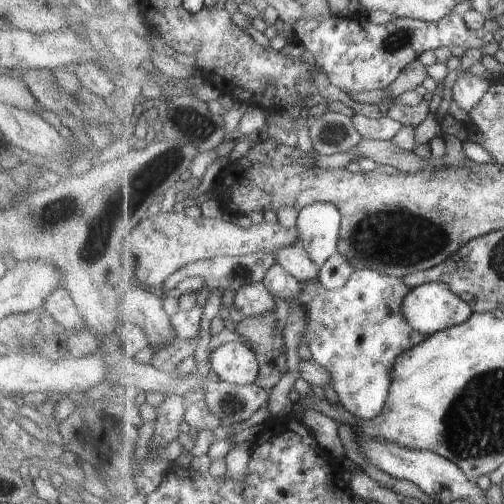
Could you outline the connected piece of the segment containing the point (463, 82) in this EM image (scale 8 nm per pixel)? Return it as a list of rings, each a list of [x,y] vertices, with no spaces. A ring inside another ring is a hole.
[[[469,70],[456,71],[457,78],[452,86],[452,98],[459,108],[467,114],[471,114],[471,110],[483,100],[483,96],[487,94],[490,87],[490,81],[481,80],[479,76],[473,76]]]

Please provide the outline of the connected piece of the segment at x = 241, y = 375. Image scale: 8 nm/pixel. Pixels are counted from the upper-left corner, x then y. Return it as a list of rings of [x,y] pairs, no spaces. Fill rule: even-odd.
[[[240,339],[237,342],[228,341],[210,356],[210,366],[221,381],[236,385],[255,384],[259,378],[260,362],[254,349]]]

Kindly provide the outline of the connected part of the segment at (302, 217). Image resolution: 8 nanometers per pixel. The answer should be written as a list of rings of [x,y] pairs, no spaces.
[[[317,201],[299,211],[297,217],[297,230],[299,230],[299,242],[297,246],[305,248],[311,258],[321,266],[319,270],[327,264],[327,260],[338,251],[340,241],[341,212],[333,204]]]

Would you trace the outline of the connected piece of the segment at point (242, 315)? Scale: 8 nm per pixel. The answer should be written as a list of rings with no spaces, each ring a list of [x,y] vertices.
[[[263,282],[242,286],[234,295],[234,305],[230,309],[229,329],[227,332],[235,333],[236,327],[243,323],[246,317],[263,316],[276,311],[274,294],[271,294]]]

